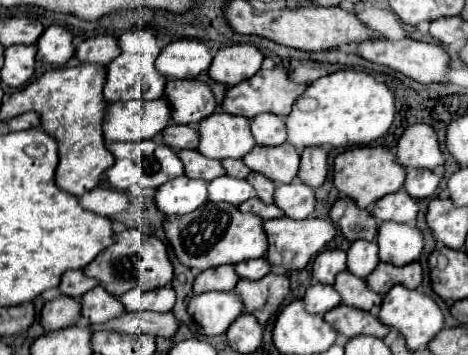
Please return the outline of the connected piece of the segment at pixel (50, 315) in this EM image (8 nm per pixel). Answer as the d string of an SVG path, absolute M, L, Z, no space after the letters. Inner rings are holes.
M57 296L51 302L45 302L43 310L41 310L41 326L45 330L61 330L67 326L77 324L77 320L81 318L81 304L75 298L69 296Z

